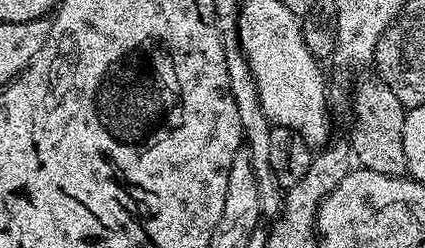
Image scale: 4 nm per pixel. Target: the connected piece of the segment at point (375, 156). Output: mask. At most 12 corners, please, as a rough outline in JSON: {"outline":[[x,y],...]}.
{"outline":[[382,80],[354,88],[361,167],[406,176],[408,109]]}

